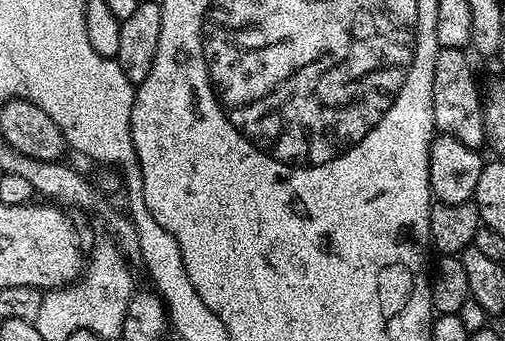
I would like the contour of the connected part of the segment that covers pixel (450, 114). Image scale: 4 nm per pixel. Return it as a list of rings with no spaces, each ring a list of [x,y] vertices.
[[[440,49],[433,63],[433,119],[442,136],[453,137],[465,143],[465,147],[479,151],[487,140],[487,128],[483,118],[484,94],[479,94],[475,73],[471,70],[468,54],[461,49]]]

